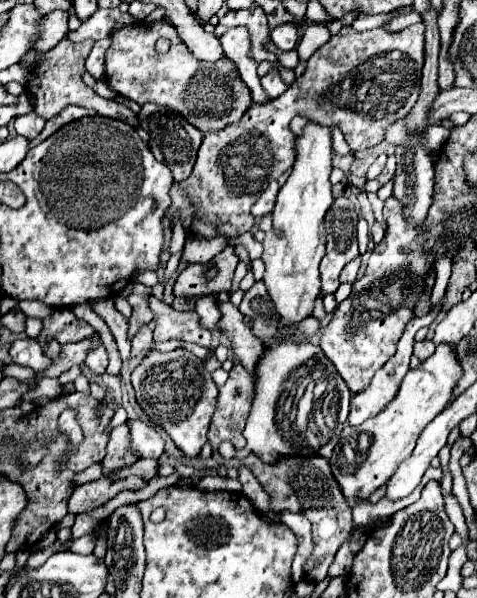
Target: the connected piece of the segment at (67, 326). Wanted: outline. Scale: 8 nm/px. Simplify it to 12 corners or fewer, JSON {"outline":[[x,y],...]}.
{"outline":[[70,308],[54,310],[42,320],[36,340],[80,342],[94,330]]}

